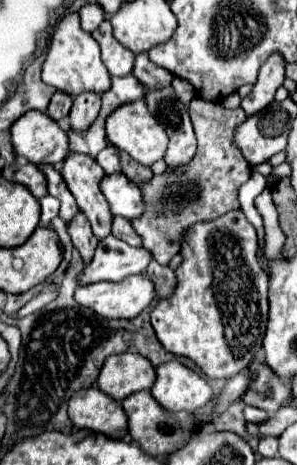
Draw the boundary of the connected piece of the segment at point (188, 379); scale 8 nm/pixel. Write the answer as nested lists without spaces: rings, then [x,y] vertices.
[[[173,359],[173,361],[163,363],[163,365],[157,367],[157,381],[151,389],[151,395],[167,411],[197,411],[197,409],[205,407],[211,401],[213,391],[211,391],[211,387],[207,385],[207,381],[203,377],[199,377],[195,371],[191,371],[189,367],[185,367],[177,359]]]

